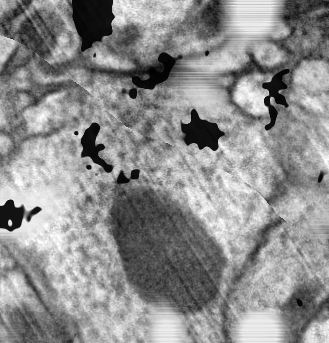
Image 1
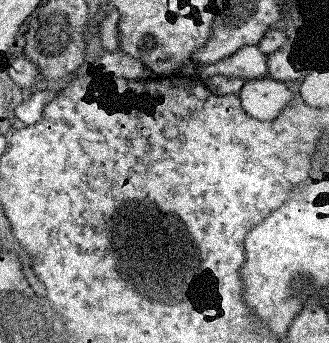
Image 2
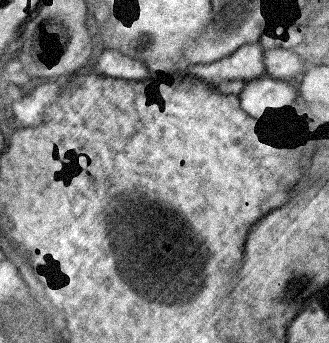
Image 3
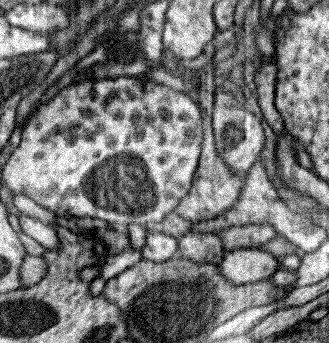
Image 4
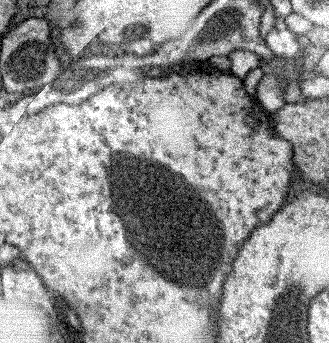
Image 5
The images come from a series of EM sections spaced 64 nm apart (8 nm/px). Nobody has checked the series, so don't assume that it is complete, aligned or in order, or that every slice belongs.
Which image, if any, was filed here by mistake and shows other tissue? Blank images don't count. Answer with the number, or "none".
4

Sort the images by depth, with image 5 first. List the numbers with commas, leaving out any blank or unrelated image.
5, 1, 3, 2

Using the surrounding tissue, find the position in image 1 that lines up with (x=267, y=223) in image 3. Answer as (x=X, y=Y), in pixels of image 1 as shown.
(x=278, y=230)

